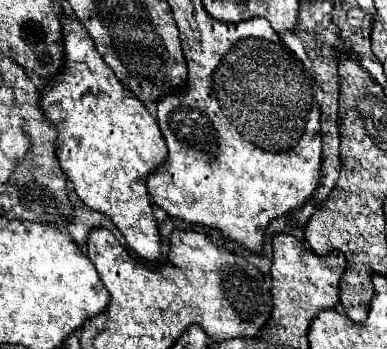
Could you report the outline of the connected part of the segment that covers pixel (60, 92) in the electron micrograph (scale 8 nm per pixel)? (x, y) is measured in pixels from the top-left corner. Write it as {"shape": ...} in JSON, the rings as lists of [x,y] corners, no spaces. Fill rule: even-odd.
{"shape":[[[62,21],[64,27],[64,53],[66,67],[54,79],[52,87],[48,83],[40,97],[40,105],[50,121],[58,127],[58,159],[66,177],[72,181],[76,195],[94,211],[106,215],[118,231],[124,235],[126,243],[144,261],[158,261],[162,251],[162,241],[158,233],[158,223],[152,213],[152,201],[146,189],[148,177],[160,169],[168,159],[168,147],[162,139],[158,123],[150,117],[148,109],[132,95],[132,91],[112,73],[88,37],[86,29],[78,21]]]}

